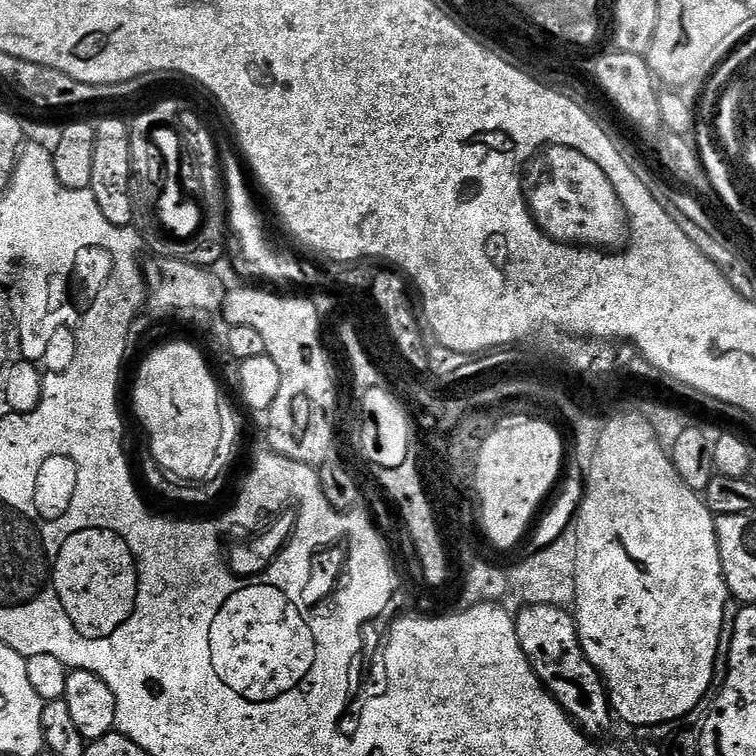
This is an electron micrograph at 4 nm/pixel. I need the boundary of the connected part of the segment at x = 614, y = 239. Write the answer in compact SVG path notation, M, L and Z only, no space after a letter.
M574 149L560 152L560 160L568 160L568 156L572 156L572 164L576 164L576 168L584 168L588 188L528 188L540 223L553 236L564 236L564 240L592 240L592 244L615 244L620 248L625 243L628 228L624 208L616 204L616 196L612 196L608 180L604 180L588 160L584 160L586 156L576 156Z

